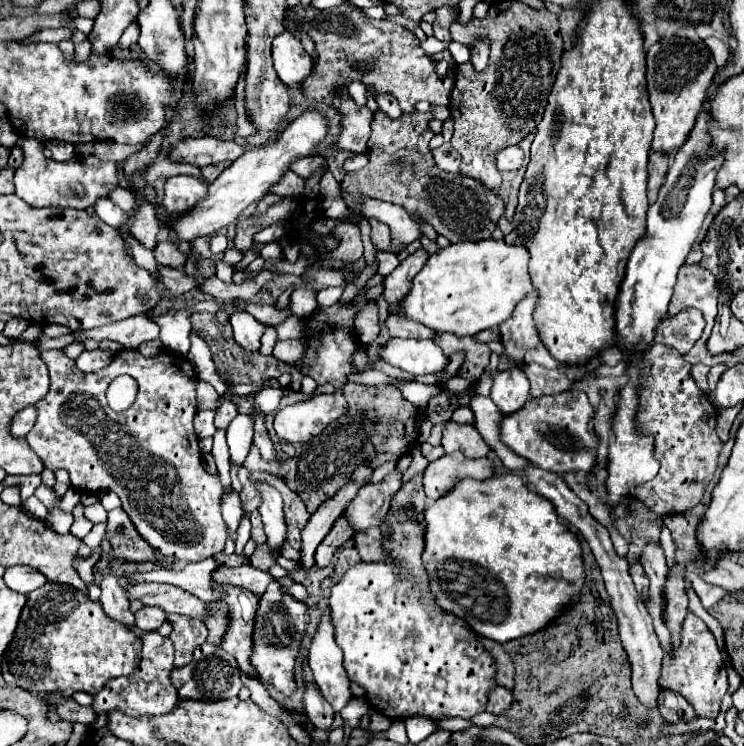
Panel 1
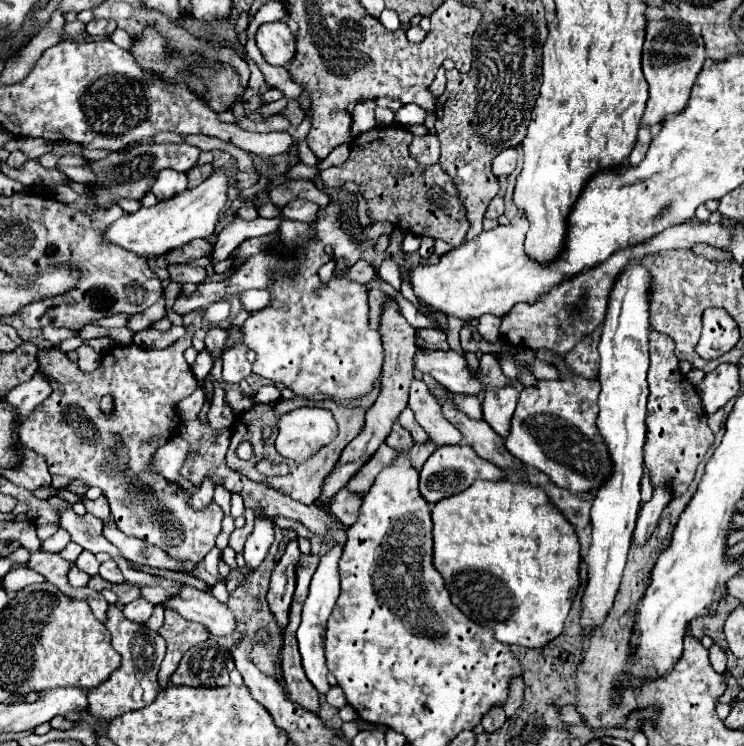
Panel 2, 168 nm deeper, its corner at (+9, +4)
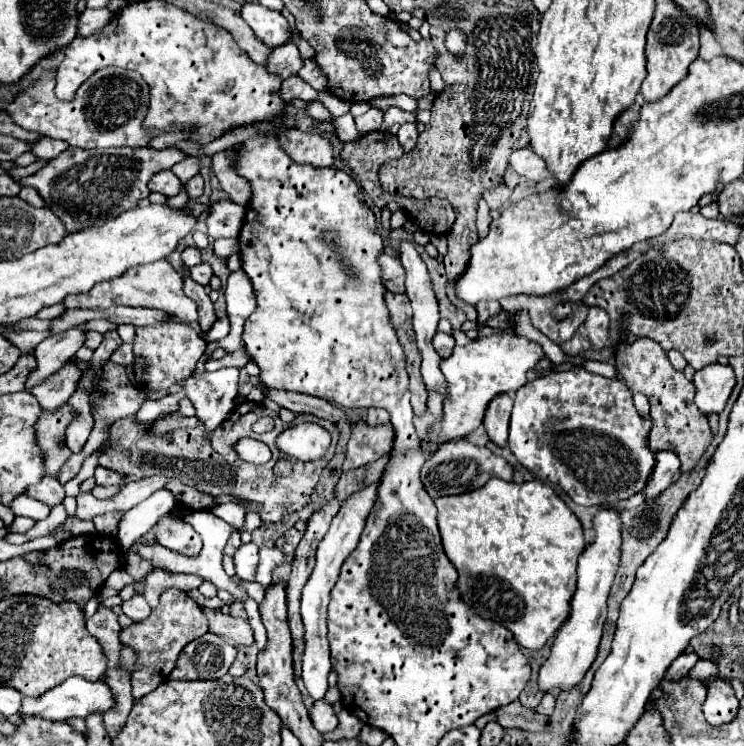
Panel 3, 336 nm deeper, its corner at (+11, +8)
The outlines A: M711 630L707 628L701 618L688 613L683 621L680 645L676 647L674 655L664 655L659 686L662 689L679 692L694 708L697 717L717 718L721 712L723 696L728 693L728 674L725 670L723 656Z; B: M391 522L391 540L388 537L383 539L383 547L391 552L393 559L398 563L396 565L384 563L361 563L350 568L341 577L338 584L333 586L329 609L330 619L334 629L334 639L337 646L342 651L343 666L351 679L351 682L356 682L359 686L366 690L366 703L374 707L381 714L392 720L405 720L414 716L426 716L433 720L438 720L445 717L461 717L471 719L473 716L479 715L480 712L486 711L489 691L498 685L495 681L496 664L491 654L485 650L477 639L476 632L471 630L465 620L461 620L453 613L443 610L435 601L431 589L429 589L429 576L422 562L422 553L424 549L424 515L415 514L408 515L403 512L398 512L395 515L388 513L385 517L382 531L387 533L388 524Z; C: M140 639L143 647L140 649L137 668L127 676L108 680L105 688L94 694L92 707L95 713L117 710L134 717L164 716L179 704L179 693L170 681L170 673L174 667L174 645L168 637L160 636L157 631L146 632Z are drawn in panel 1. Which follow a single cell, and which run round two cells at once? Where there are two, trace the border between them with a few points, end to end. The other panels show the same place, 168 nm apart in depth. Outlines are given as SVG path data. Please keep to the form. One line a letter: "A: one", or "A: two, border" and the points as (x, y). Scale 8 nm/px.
A: one
B: one
C: one

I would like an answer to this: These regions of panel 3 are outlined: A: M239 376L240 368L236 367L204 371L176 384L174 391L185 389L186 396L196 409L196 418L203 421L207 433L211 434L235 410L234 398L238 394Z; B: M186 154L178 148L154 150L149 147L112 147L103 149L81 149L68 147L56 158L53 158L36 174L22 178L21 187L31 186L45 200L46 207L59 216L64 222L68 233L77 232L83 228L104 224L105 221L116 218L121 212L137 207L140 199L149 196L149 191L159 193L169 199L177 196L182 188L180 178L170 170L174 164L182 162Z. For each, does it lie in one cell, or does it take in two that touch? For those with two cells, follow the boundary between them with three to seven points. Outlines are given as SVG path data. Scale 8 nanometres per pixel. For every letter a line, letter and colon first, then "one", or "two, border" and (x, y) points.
A: one
B: two, border (169, 169), (161, 169), (147, 182), (149, 190)

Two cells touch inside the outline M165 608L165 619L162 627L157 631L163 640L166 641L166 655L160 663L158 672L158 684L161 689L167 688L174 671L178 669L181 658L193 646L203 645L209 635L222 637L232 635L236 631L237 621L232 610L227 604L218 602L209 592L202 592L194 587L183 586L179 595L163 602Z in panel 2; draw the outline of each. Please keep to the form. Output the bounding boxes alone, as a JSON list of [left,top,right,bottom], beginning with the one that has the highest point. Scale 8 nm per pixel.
[[163,586,237,637],[157,608,209,689]]

